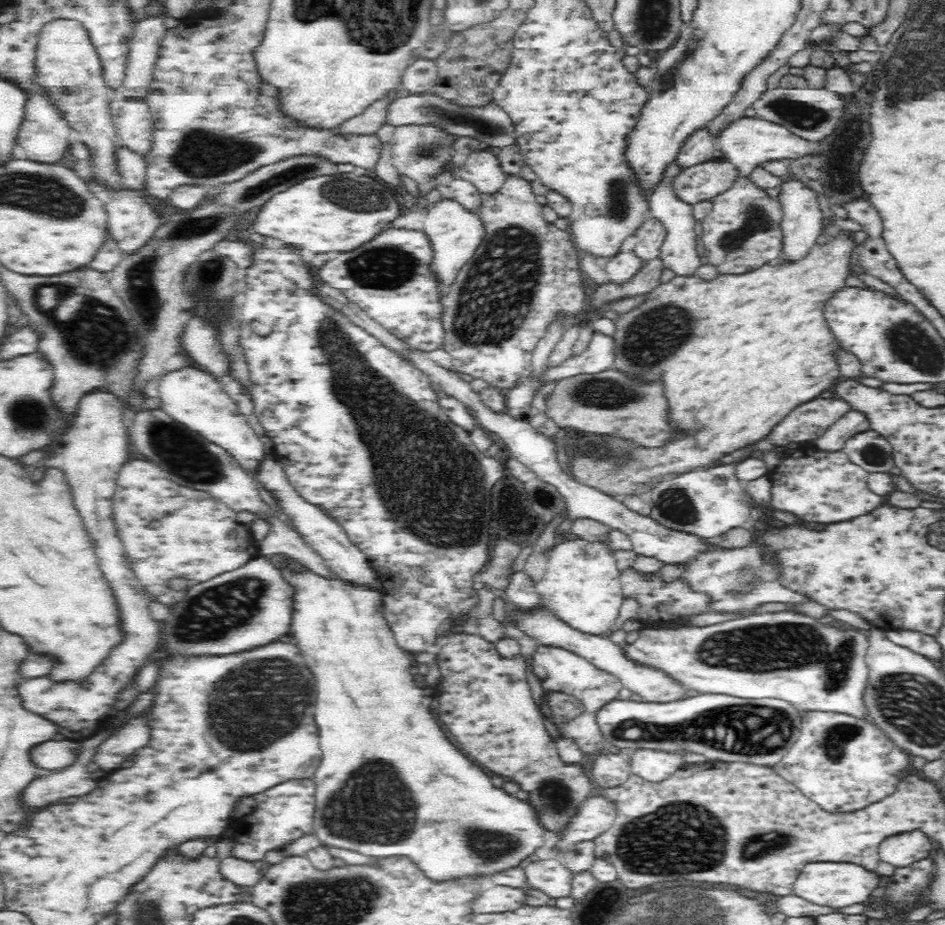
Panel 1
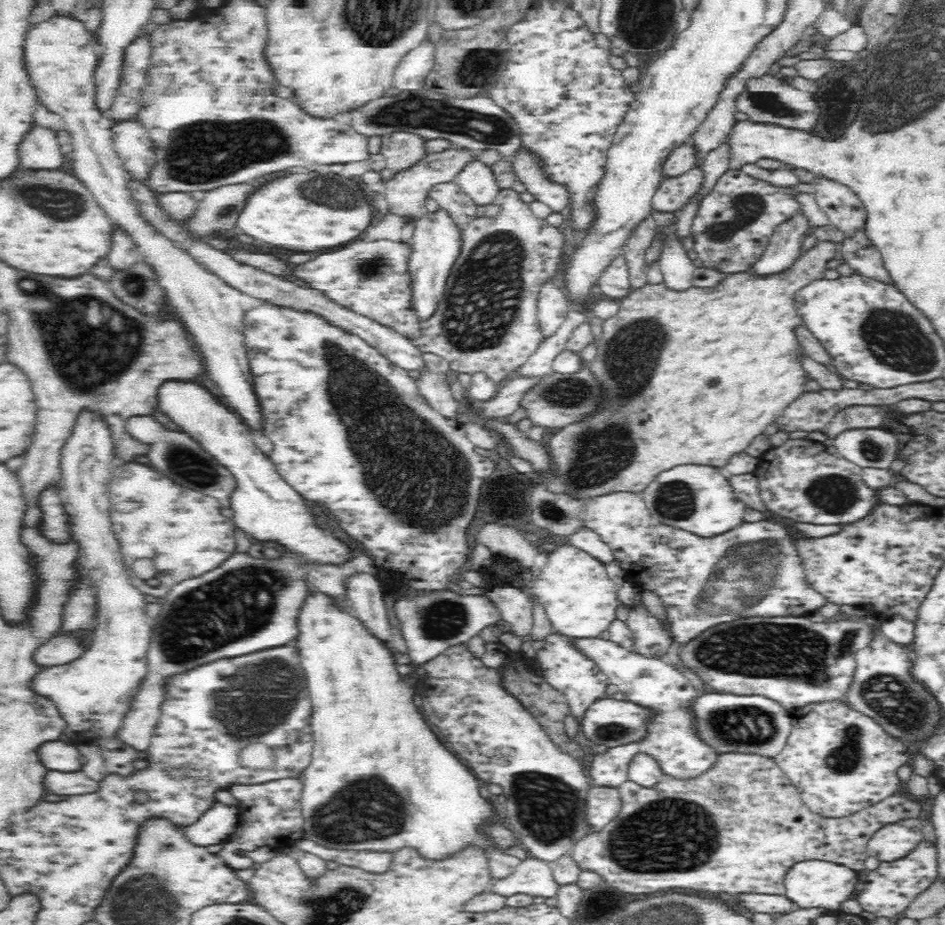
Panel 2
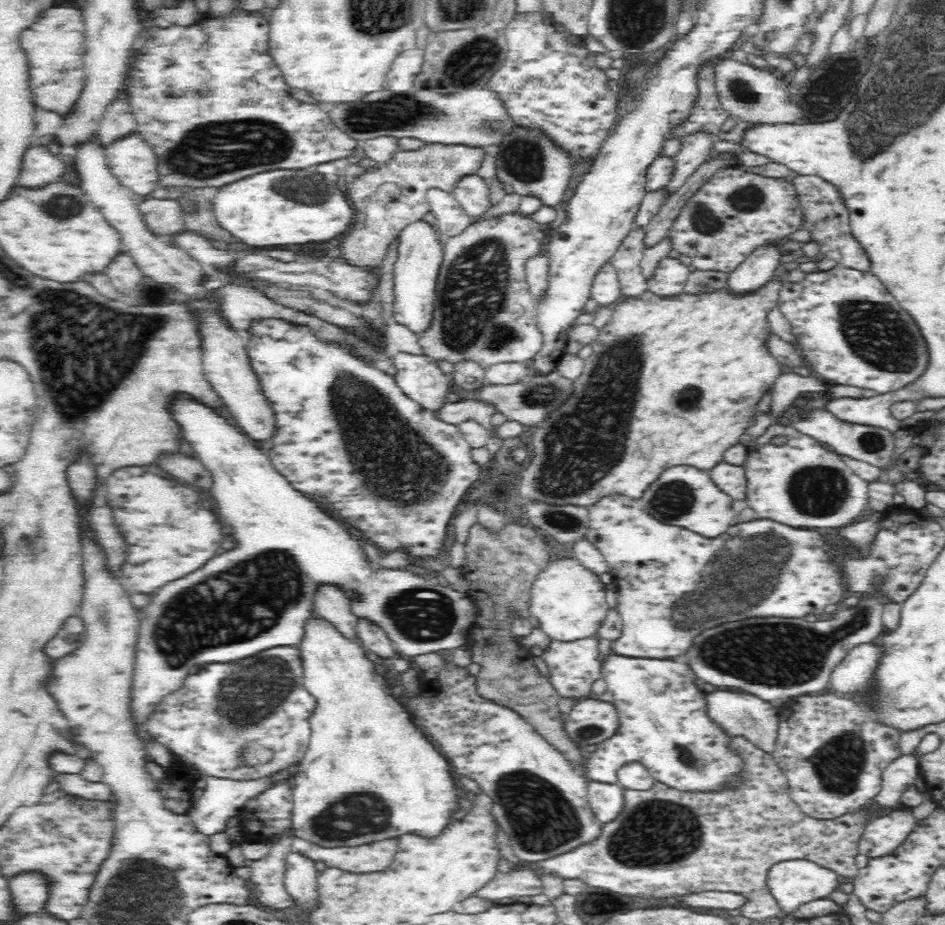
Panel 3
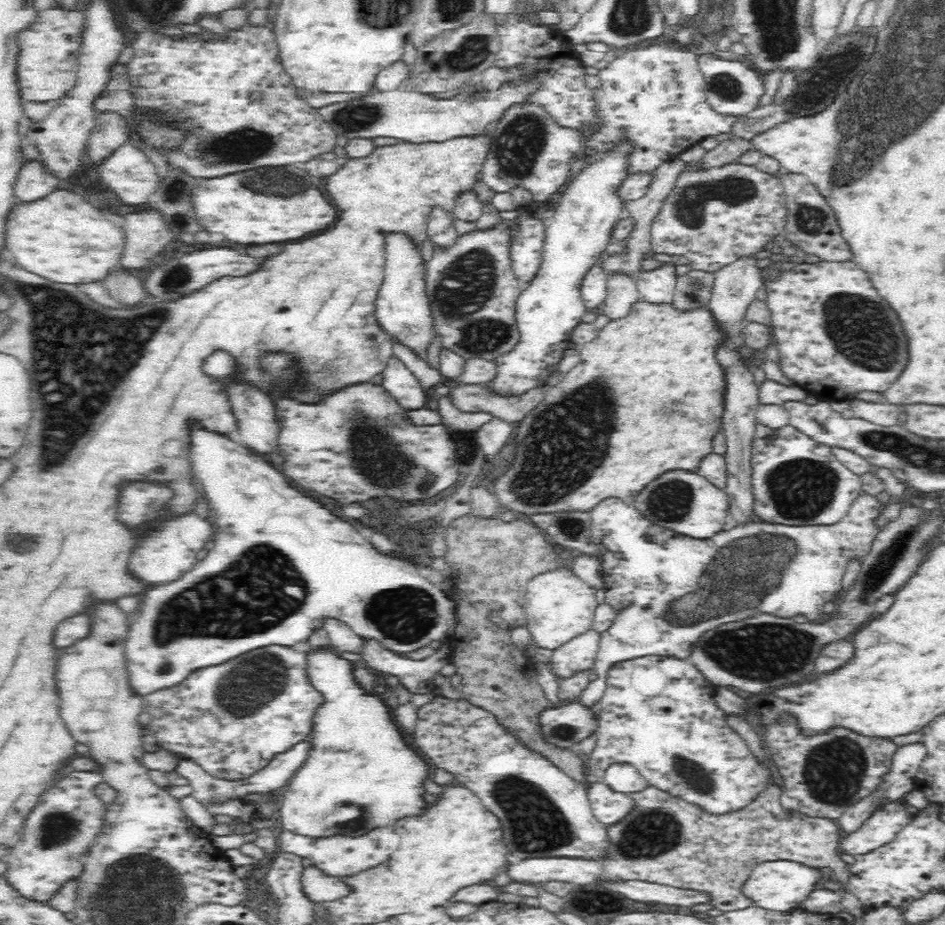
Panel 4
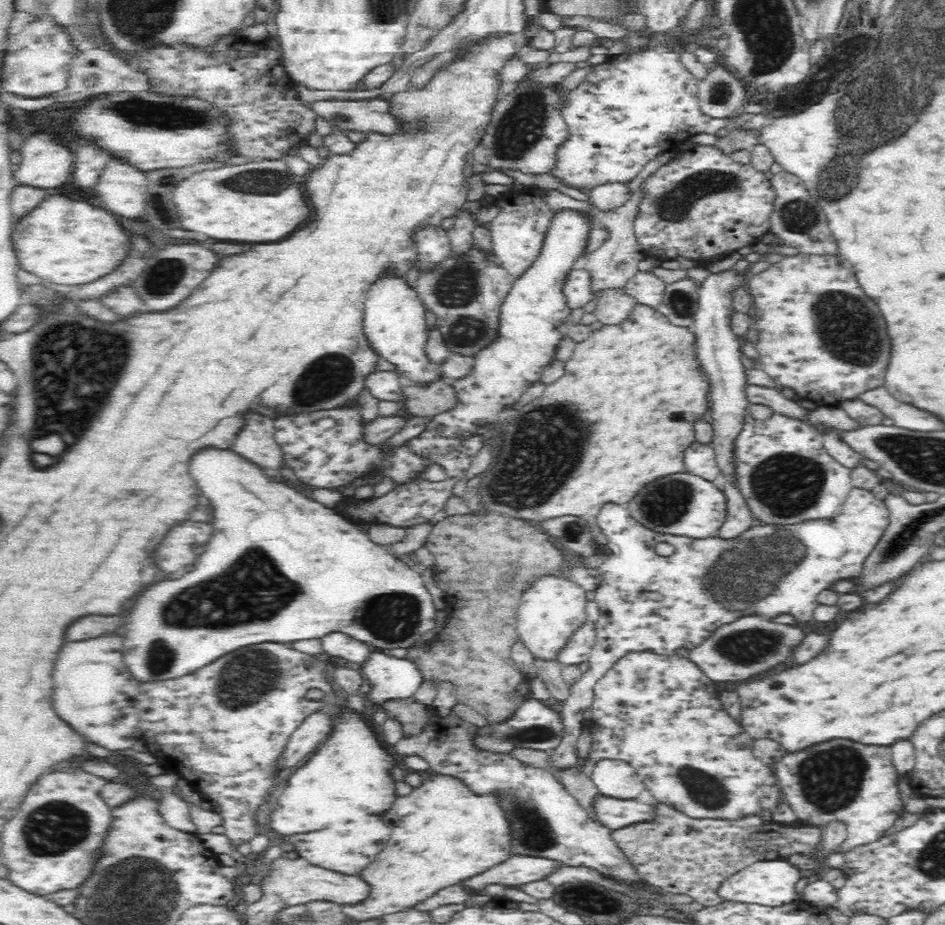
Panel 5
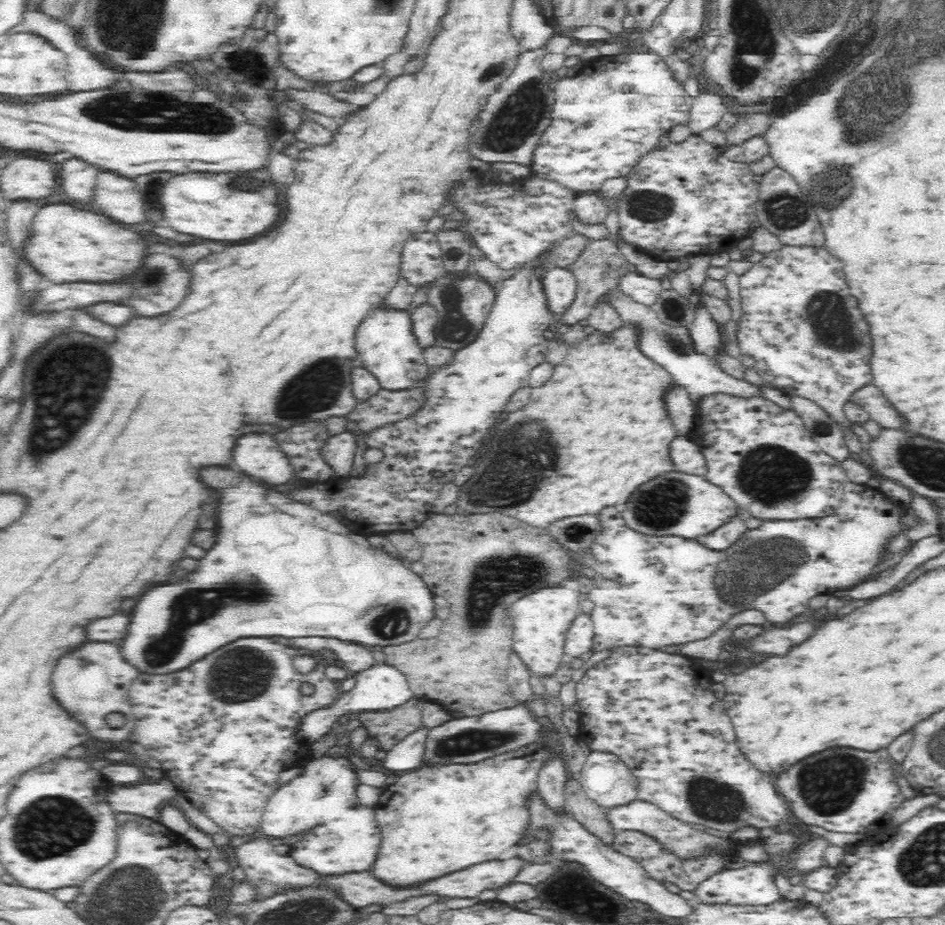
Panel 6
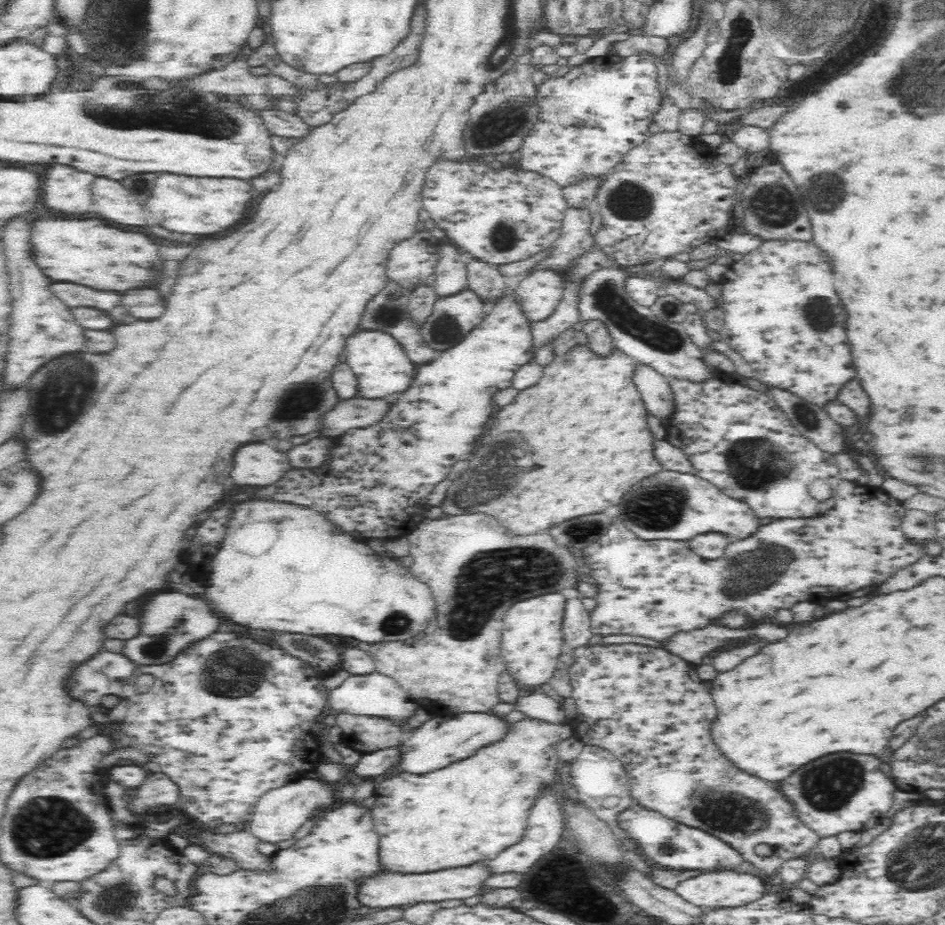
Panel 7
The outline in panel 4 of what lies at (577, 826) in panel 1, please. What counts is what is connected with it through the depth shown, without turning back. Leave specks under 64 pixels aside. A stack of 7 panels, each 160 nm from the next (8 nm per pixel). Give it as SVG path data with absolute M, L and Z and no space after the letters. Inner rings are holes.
M600 781L589 784L587 796L593 815L607 826L624 820L636 806L630 795L614 793Z

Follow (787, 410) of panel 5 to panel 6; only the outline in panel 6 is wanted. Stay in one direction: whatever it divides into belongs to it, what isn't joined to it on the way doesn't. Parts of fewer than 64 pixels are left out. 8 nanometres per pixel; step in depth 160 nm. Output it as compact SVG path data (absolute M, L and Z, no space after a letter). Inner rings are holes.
M619 289L610 290L603 294L599 301L609 304L622 320L622 326L631 326L635 328L635 345L637 349L652 362L666 369L667 373L672 376L674 384L684 387L693 400L697 400L702 395L712 393L726 393L731 395L750 395L764 396L765 390L750 384L746 380L737 379L726 374L710 356L696 351L690 336L688 326L673 327L662 323L652 308L634 301L630 297L623 296Z

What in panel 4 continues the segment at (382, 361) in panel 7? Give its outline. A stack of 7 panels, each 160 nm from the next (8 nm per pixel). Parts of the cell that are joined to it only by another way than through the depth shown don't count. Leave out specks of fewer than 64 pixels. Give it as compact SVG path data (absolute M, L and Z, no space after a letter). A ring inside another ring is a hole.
M390 234L385 247L383 279L373 302L376 323L390 341L405 346L422 362L428 362L428 346L435 336L433 315L425 293L424 262L420 250L405 234Z

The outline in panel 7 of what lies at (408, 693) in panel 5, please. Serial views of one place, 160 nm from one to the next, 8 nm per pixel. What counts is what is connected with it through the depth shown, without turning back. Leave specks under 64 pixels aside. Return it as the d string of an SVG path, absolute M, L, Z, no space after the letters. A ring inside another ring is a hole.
M376 672L368 675L339 675L328 689L327 708L330 712L347 712L373 717L376 722L390 721L394 727L405 729L410 720L419 717L421 706L411 700L396 681Z

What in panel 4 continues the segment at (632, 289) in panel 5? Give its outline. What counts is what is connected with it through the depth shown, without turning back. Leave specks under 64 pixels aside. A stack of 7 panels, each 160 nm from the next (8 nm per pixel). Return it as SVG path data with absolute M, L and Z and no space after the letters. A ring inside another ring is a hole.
M662 263L660 268L651 271L642 270L635 279L640 300L650 304L671 303L676 279L675 263Z

